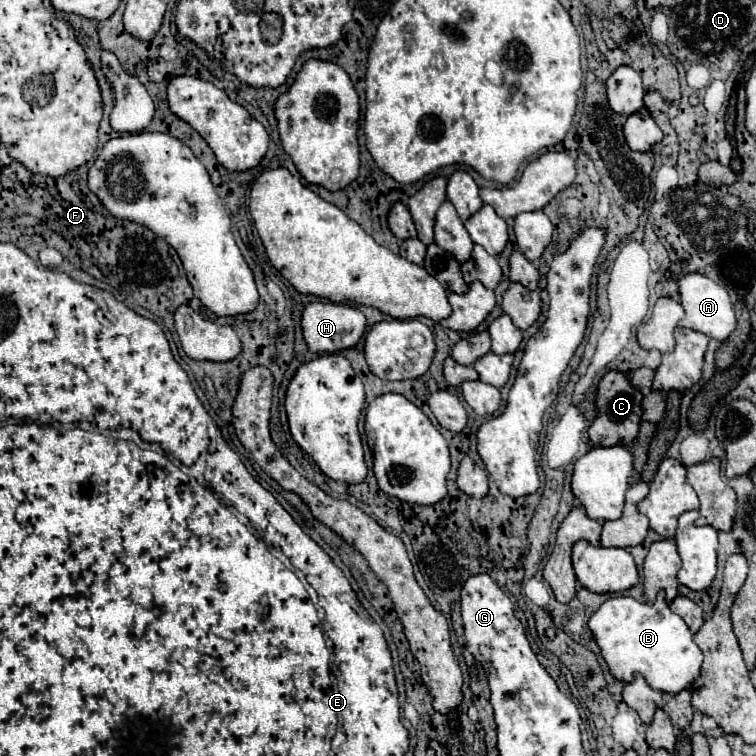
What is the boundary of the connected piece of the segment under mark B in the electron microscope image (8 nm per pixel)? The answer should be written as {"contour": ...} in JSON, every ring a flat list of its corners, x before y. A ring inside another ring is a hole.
{"contour":[[612,596,590,616,588,628,600,646,600,654,608,664,610,674,624,684,632,682,634,674,642,674,656,692,678,694,680,690,690,688,700,676,704,656,694,644,686,622,668,608,666,600,664,604,646,604,630,596]]}

